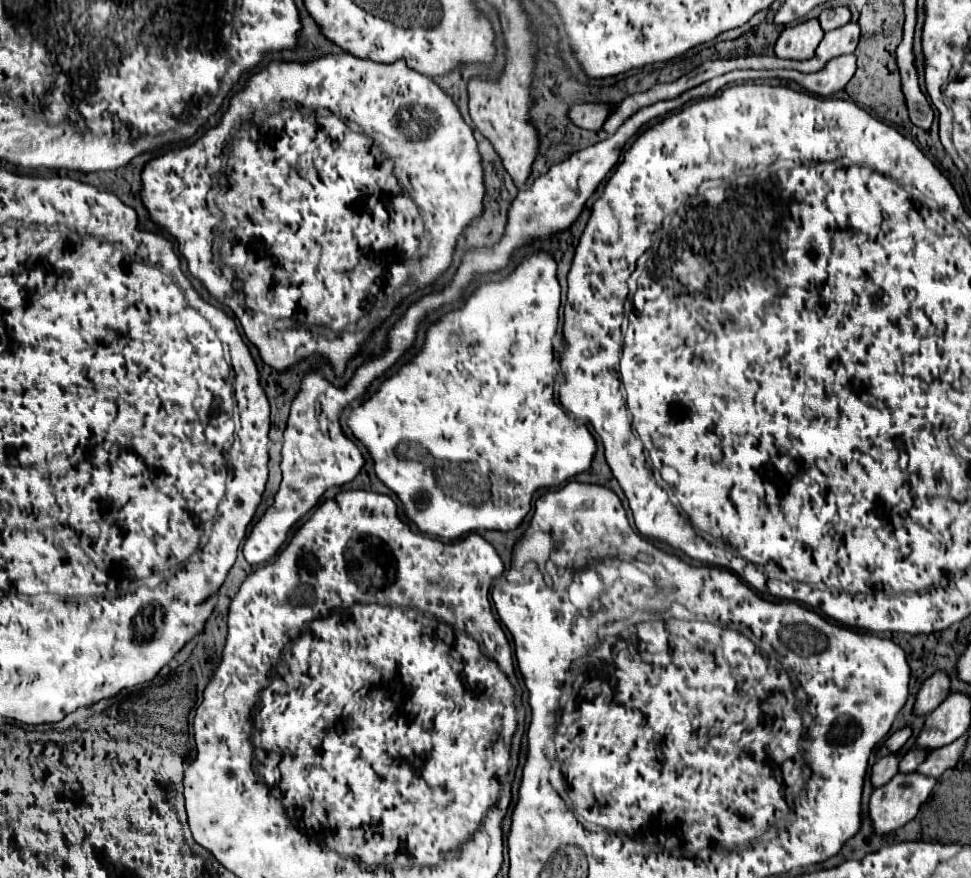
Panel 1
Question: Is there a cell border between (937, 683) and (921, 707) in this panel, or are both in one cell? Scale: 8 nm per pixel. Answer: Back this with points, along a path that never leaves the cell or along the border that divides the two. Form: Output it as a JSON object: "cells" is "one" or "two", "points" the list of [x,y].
{"cells":"one","points":[[926,706]]}

